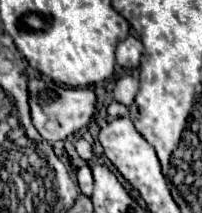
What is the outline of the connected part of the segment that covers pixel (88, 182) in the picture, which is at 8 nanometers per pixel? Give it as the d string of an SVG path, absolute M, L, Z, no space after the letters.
M84 165L84 167L80 167L78 169L78 173L76 173L76 177L78 177L78 185L80 185L80 191L84 193L84 195L92 195L92 173L90 173L90 167L88 165Z

